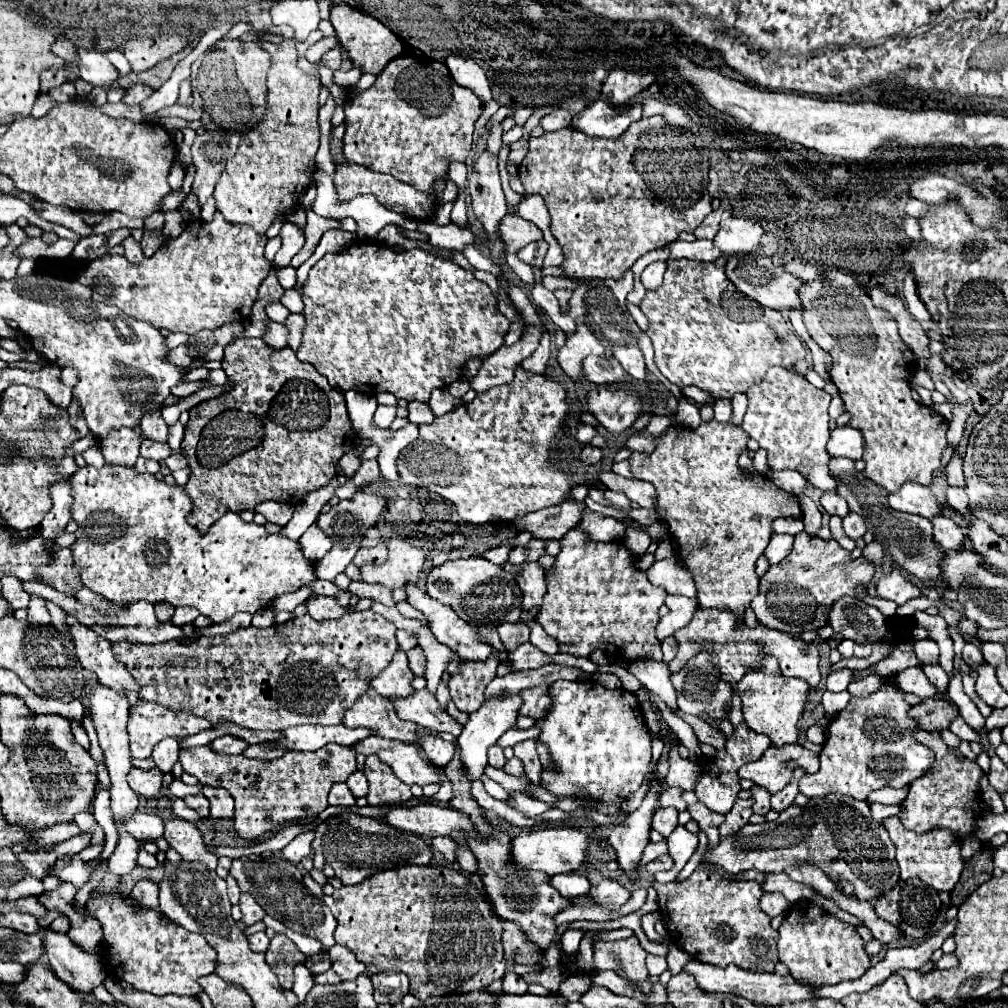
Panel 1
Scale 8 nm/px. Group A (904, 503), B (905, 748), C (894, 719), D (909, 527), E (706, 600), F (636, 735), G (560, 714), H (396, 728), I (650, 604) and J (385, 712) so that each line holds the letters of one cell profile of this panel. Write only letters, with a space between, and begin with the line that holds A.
A
B C
D
E
F G
H J
I

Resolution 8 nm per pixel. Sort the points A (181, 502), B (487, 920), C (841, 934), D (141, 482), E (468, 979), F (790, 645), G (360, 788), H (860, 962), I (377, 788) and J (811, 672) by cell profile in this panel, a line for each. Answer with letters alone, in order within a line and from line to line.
A D
B E
C H
F J
G
I

